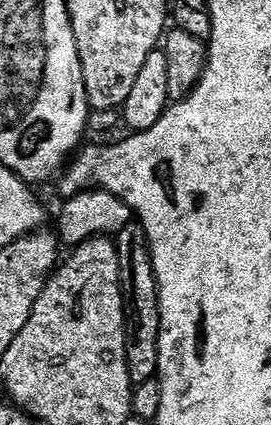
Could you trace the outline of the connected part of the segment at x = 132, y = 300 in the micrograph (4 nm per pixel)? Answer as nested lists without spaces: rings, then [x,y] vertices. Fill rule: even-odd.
[[[138,221],[125,225],[114,236],[117,257],[121,265],[123,312],[127,315],[127,340],[125,357],[129,365],[132,384],[149,381],[159,374],[159,286],[151,260],[151,246],[145,229]]]

